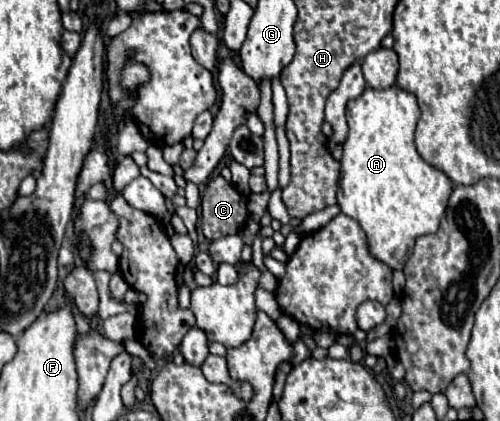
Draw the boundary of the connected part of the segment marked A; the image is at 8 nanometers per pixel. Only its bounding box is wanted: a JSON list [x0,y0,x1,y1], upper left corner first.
[337,85,453,269]

